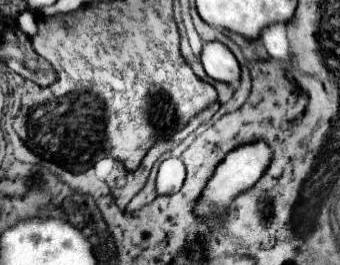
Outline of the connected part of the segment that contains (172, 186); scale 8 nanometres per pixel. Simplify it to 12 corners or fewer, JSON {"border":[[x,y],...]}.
{"border":[[180,158],[160,164],[158,194],[174,194],[182,188],[186,166]]}

